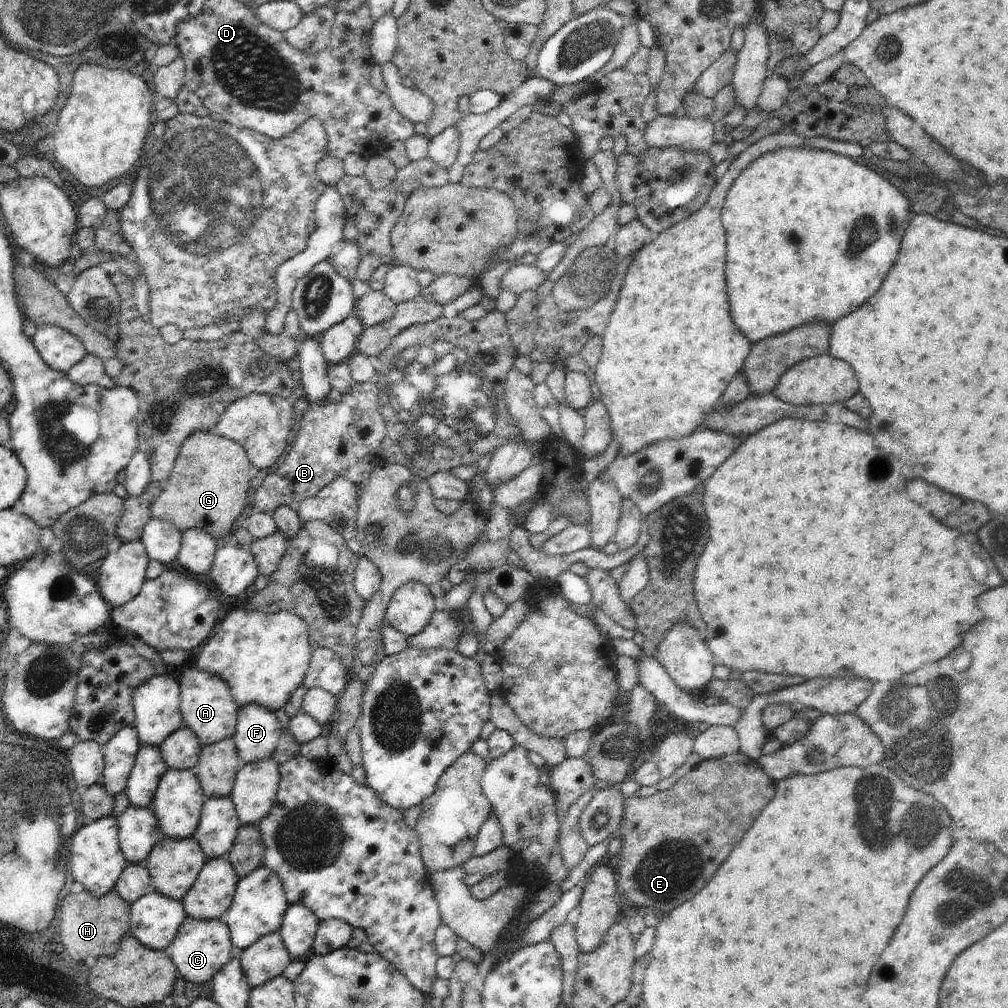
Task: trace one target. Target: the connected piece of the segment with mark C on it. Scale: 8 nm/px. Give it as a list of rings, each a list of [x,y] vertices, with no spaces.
[[[188,916],[180,926],[176,938],[165,951],[166,956],[170,956],[170,960],[176,965],[179,978],[195,985],[208,986],[214,976],[222,970],[222,966],[226,966],[237,952],[231,943],[230,929],[221,920],[194,920]]]

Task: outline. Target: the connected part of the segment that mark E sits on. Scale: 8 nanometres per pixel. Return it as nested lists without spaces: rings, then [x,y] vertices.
[[[737,752],[733,755],[723,756],[722,758],[711,758],[710,760],[703,760],[699,762],[690,772],[684,777],[681,777],[677,782],[674,782],[673,786],[670,786],[668,790],[658,791],[653,796],[640,798],[634,793],[630,798],[626,798],[624,801],[623,820],[624,830],[621,836],[622,846],[620,854],[618,855],[618,866],[616,866],[617,883],[620,890],[623,892],[623,899],[625,905],[652,907],[655,910],[668,914],[673,910],[676,910],[682,902],[690,900],[698,890],[702,890],[714,876],[714,872],[720,868],[720,865],[730,856],[730,851],[736,848],[736,844],[742,840],[744,834],[754,824],[758,815],[770,804],[772,798],[776,794],[776,783],[758,766],[758,762],[749,756],[746,756],[742,752]]]

